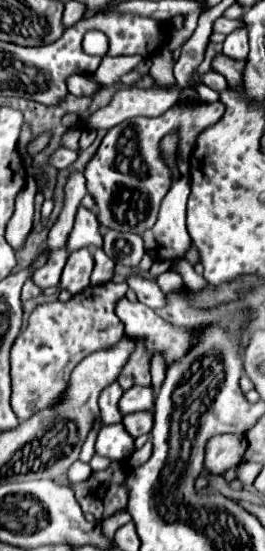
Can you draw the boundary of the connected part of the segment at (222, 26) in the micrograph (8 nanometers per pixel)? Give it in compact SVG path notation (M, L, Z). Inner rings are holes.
M217 18L215 22L213 22L213 32L219 32L219 34L229 34L229 32L233 32L235 28L239 28L241 26L241 22L239 20L229 20L229 18Z

